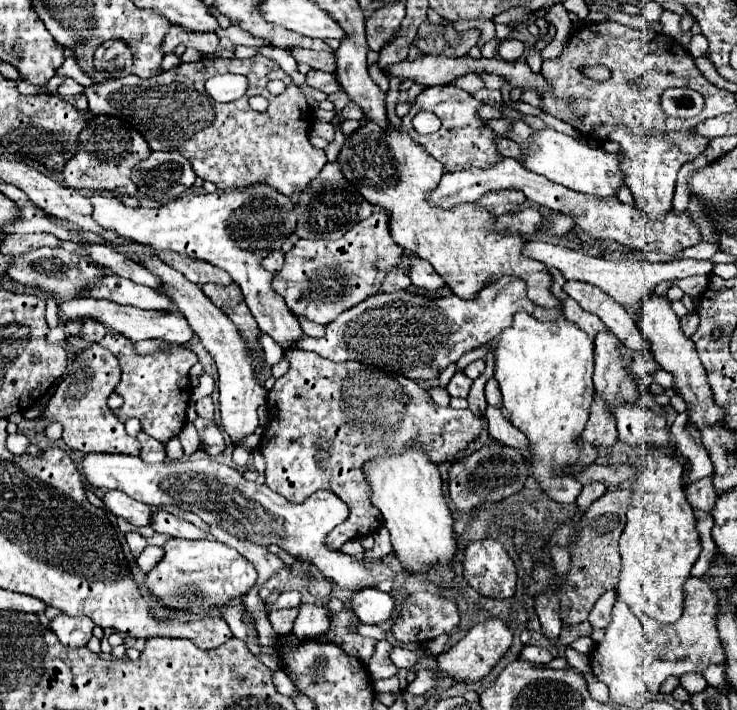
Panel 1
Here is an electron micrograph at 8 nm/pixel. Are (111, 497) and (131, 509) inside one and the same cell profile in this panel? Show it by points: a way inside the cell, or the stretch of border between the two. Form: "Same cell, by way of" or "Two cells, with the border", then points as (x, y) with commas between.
Same cell, by way of (121, 508)

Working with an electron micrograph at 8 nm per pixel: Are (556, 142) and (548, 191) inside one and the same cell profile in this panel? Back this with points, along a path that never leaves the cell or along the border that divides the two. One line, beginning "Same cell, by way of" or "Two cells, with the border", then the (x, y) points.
Two cells, with the border (520, 161), (531, 172), (545, 176), (545, 178), (549, 178), (549, 180), (562, 184), (571, 190), (588, 194)

